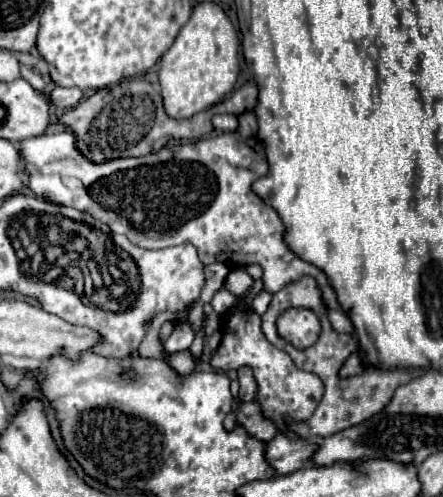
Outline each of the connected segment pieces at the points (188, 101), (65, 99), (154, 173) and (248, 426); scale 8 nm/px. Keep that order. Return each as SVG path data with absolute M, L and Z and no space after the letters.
M199 3L173 45L161 57L159 83L167 115L173 119L187 119L217 105L223 95L233 91L239 75L237 47L237 33L225 11L215 3Z
M55 87L49 95L51 103L57 109L67 109L67 107L75 107L83 97L83 91L77 87Z
M51 124L46 134L39 137L29 137L19 143L19 157L21 167L29 175L29 189L39 197L79 209L83 213L89 213L93 219L109 225L113 233L123 233L133 245L143 249L165 249L181 243L195 245L199 259L203 265L221 261L227 267L243 267L257 263L263 269L263 287L269 293L277 293L289 283L295 283L303 275L311 275L317 281L317 287L321 289L321 297L329 309L341 309L335 297L335 291L329 285L329 279L321 269L315 265L299 259L283 241L285 227L279 219L279 215L265 205L251 189L251 183L263 175L267 175L269 165L265 157L265 149L257 137L241 137L239 133L221 133L209 139L199 139L197 143L185 143L185 145L167 145L157 153L145 155L145 157L129 157L129 159L115 159L107 161L105 165L89 165L81 153L77 153L77 147L73 145L73 135L67 133L66 127L59 124Z
M237 403L237 425L247 431L249 437L259 441L271 441L277 435L277 427L261 417L261 409L257 409L257 403Z

